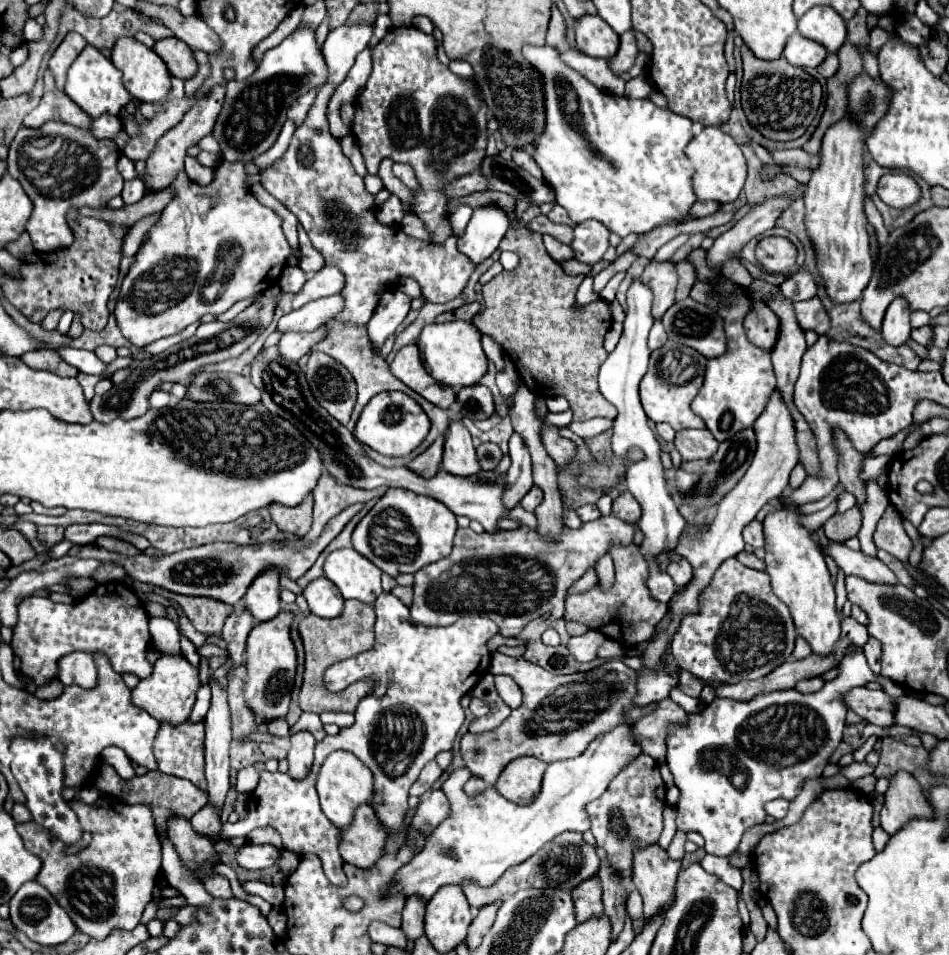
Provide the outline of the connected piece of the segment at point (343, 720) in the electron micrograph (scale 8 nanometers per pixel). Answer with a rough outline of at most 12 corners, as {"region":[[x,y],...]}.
{"region":[[344,712],[320,714],[324,724],[348,728],[354,722],[354,714]]}

